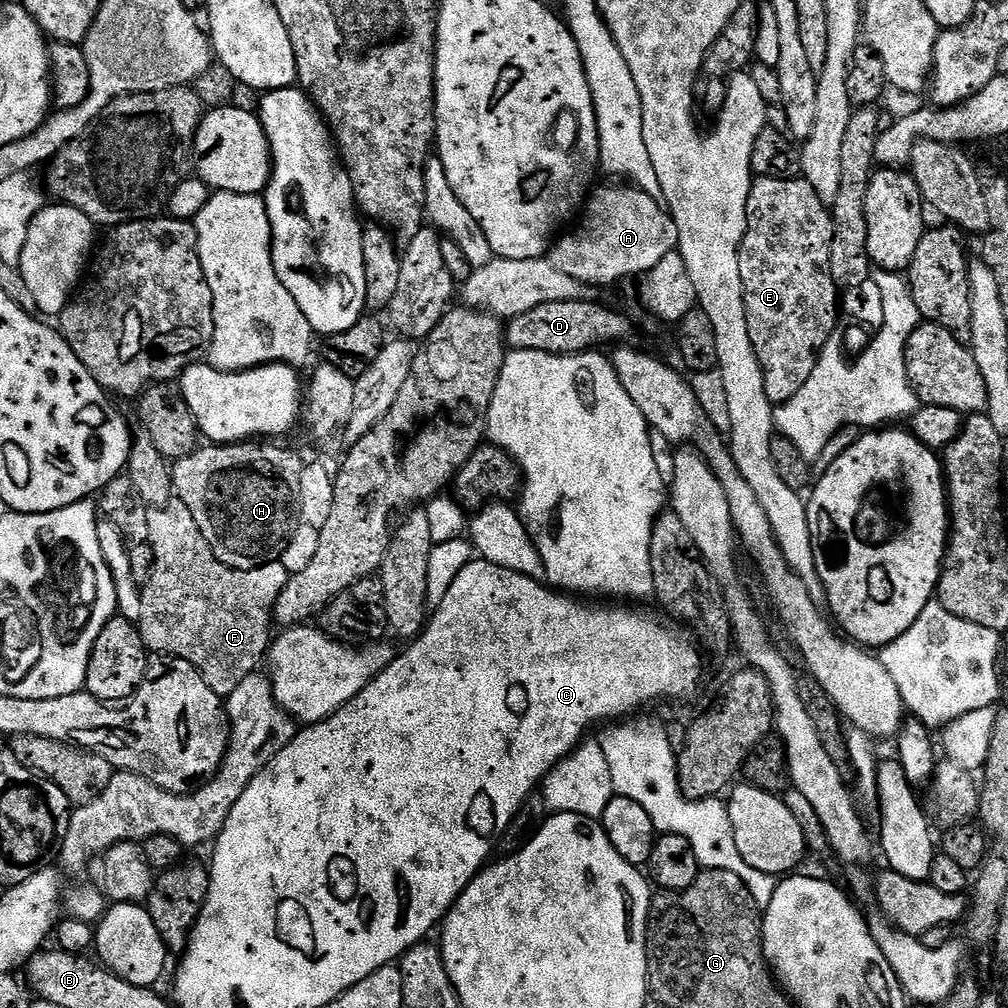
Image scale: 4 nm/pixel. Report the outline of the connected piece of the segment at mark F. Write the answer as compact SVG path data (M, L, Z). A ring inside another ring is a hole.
M173 498L166 506L149 508L148 521L150 522L150 542L152 543L152 573L148 575L147 580L143 581L140 589L142 616L138 623L140 637L144 639L144 647L152 654L177 656L186 662L190 662L190 666L194 666L198 670L198 674L202 674L206 686L210 686L210 690L214 690L214 694L226 698L231 692L238 690L239 684L244 679L250 678L259 669L256 668L259 664L261 667L265 663L268 649L274 639L272 632L272 628L274 629L274 617L272 611L278 602L278 594L282 594L282 590L288 585L290 573L286 570L283 562L263 564L261 568L251 568L245 572L226 566L210 550L206 538L202 538L202 530L198 530L198 522L194 522L194 514L190 514L190 510L186 510L186 506L181 500Z

